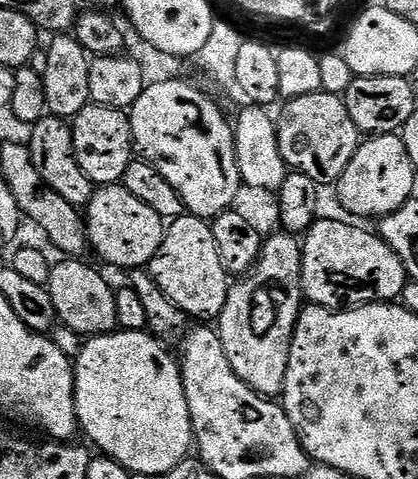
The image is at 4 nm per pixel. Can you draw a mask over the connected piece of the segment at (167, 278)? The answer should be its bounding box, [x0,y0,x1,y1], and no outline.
[149,214,229,322]

